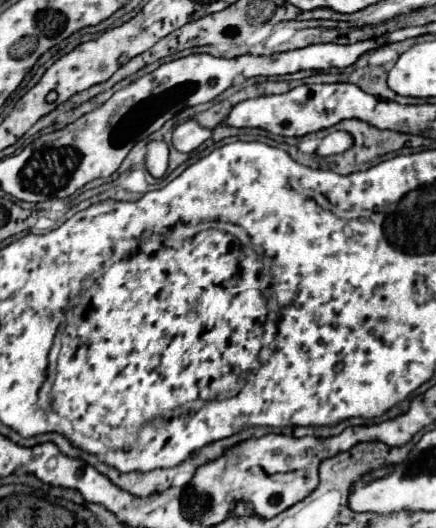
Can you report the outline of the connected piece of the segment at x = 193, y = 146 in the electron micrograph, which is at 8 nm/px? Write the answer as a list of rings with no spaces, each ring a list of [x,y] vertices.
[[[187,120],[173,130],[173,146],[179,152],[193,152],[212,135],[211,130],[199,126],[195,120]]]

